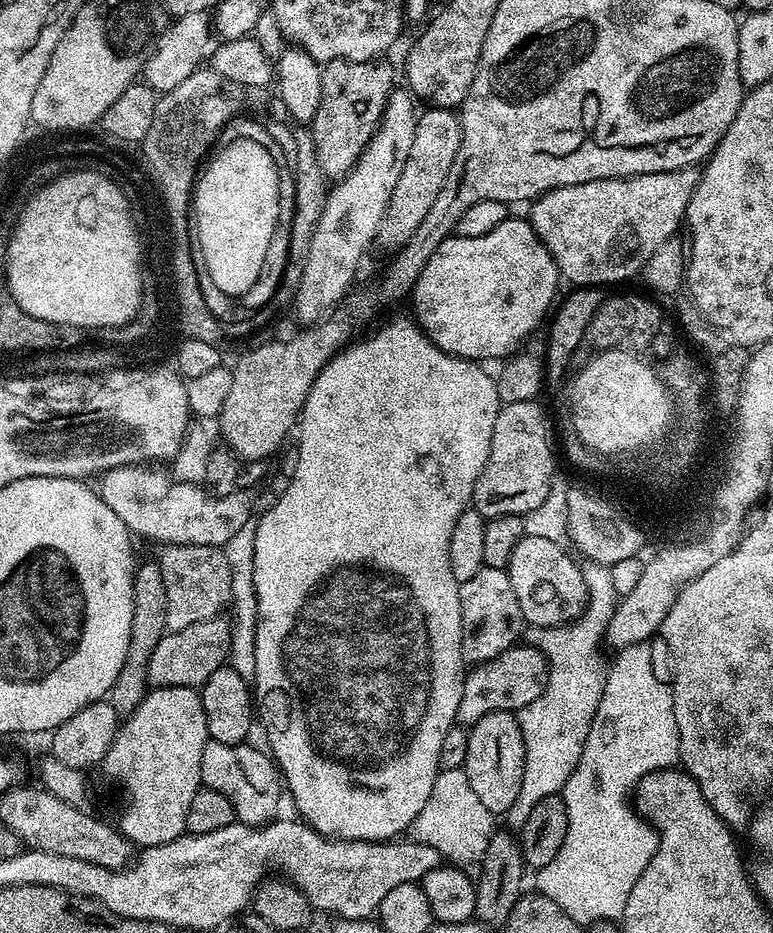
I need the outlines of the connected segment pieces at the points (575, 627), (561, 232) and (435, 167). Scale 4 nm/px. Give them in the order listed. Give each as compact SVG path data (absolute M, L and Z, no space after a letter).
M588 562L583 565L583 570L588 591L588 606L579 620L574 620L571 624L560 624L557 628L532 628L530 632L532 647L539 648L548 663L546 690L542 690L542 694L534 698L530 706L520 709L518 713L522 738L526 742L528 780L532 780L532 784L540 784L540 788L536 788L536 796L540 796L544 788L548 788L551 796L563 793L570 774L574 774L582 758L582 746L586 742L586 734L590 734L590 726L594 722L594 714L598 710L598 702L604 689L606 668L605 665L600 665L600 648L602 649L604 644L604 631L614 614L618 597L614 590L614 581L610 578L605 565Z
M695 167L679 168L678 170L670 170L669 172L655 172L654 174L642 174L641 176L624 176L620 180L618 178L610 178L609 180L595 180L594 182L582 182L574 186L562 186L550 190L546 194L536 197L531 201L532 216L530 215L530 223L532 229L538 234L538 238L546 246L546 250L550 250L550 254L554 258L554 262L560 268L560 275L565 281L569 280L572 286L609 286L608 284L616 284L619 280L628 280L631 276L636 276L645 271L648 267L648 260L656 253L663 244L667 244L669 240L677 235L676 231L681 231L682 225L685 223L684 215L690 206L690 198L694 194L694 190L700 181L700 172Z
M433 107L424 111L417 117L410 154L403 164L398 185L391 194L388 209L376 229L377 245L392 248L391 250L401 249L421 225L427 211L433 206L439 191L445 185L446 178L456 161L457 152L461 148L461 124L457 113L453 109Z

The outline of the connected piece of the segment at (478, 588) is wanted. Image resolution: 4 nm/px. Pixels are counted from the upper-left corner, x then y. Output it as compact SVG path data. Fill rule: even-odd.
M483 568L460 586L460 609L462 610L462 654L465 665L485 664L498 658L507 648L521 639L520 631L526 628L524 615L514 595L514 586L503 568Z

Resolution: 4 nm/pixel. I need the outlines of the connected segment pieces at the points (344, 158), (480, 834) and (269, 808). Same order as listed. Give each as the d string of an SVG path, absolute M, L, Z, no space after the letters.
M380 58L375 60L329 60L323 65L320 73L322 102L318 102L318 110L310 125L310 131L318 154L318 166L322 166L329 181L335 182L343 178L356 165L362 150L380 127L380 119L384 113L388 95L394 91L392 68L388 64L383 64L384 62Z
M463 768L441 770L434 778L434 790L430 790L426 806L422 806L422 810L418 810L418 818L414 818L410 836L419 844L434 846L434 850L438 850L441 857L453 865L476 866L486 854L486 846L490 846L494 831L492 820L493 812L482 806Z
M210 740L203 748L201 783L225 794L234 806L237 821L252 827L263 827L277 817L282 796L282 778L275 761L250 744L222 744Z

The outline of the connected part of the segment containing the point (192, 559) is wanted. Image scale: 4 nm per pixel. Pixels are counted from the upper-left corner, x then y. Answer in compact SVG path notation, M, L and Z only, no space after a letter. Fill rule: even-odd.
M166 544L159 549L158 561L162 572L163 581L166 584L166 598L169 599L169 609L166 613L166 622L168 623L168 632L177 632L178 630L186 630L186 626L194 626L194 622L206 622L213 620L215 616L221 615L225 610L224 607L229 607L232 604L232 591L230 590L230 566L226 562L223 551L220 548L211 548L210 546L198 546L197 544Z

